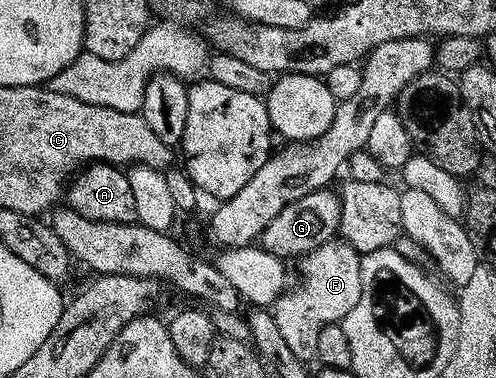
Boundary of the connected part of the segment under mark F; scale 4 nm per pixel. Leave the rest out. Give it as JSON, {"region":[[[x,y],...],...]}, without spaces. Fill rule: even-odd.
{"region":[[[333,242],[303,257],[298,267],[304,275],[304,285],[288,290],[274,305],[274,315],[282,335],[297,358],[305,362],[316,360],[318,338],[331,324],[343,325],[344,319],[362,302],[362,256],[345,242]]]}

